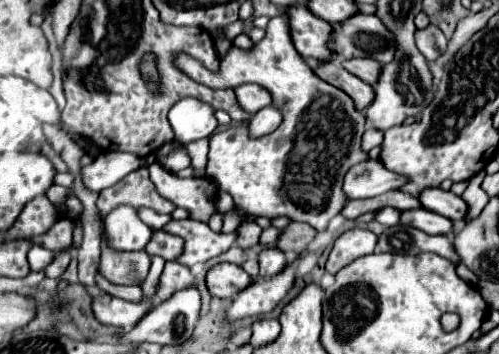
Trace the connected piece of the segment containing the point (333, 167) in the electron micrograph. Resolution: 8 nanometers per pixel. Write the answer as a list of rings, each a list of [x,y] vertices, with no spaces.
[[[273,17],[267,25],[265,39],[249,51],[231,47],[221,59],[219,73],[207,71],[189,55],[177,57],[177,67],[191,79],[217,87],[234,89],[244,83],[257,83],[273,97],[273,107],[281,111],[281,125],[261,137],[249,139],[247,127],[229,127],[209,139],[207,175],[229,193],[245,213],[265,217],[265,209],[273,209],[271,217],[287,215],[325,231],[327,223],[343,209],[345,195],[341,191],[347,169],[367,155],[361,153],[361,135],[365,133],[365,117],[353,107],[353,101],[341,89],[321,81],[307,61],[295,51],[289,37],[289,17]]]

